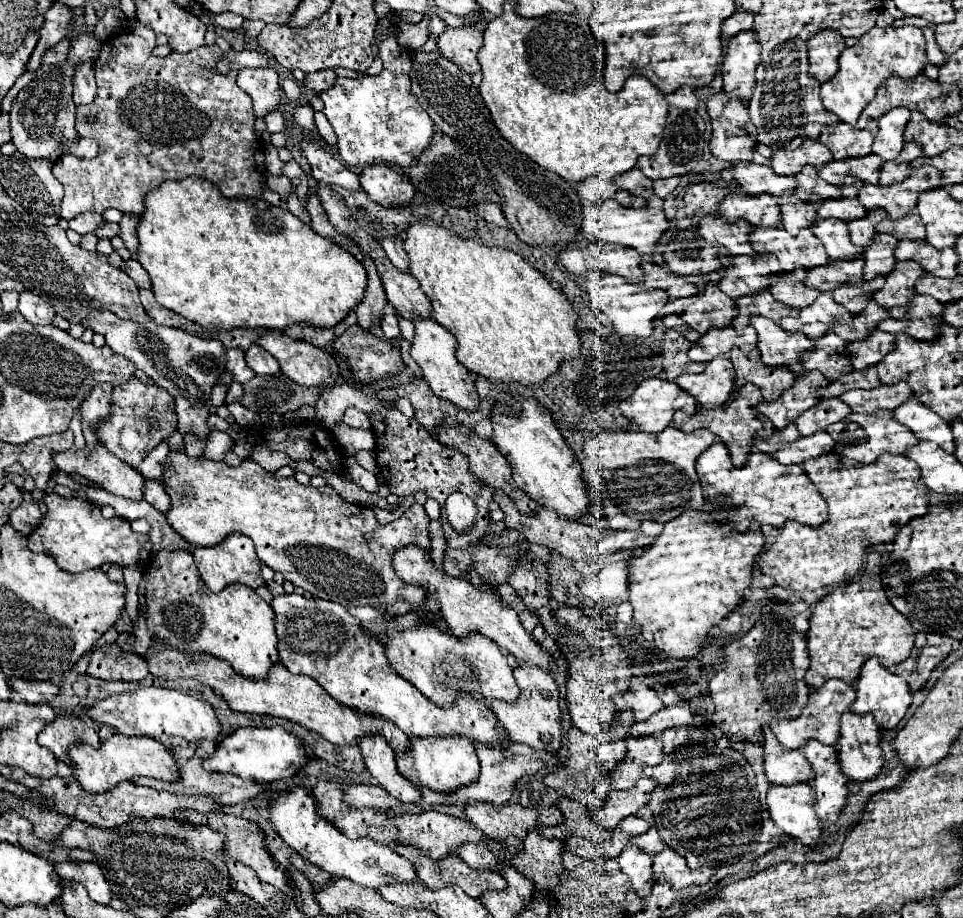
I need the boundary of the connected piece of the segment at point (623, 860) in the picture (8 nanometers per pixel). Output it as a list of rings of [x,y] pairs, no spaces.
[[[628,844],[616,858],[622,874],[626,874],[640,898],[652,890],[652,856],[642,852],[638,846]]]

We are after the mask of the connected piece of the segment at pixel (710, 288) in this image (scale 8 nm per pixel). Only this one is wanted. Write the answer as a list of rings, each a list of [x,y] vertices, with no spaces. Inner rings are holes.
[[[708,284],[704,294],[682,312],[680,318],[686,326],[698,332],[706,332],[712,326],[728,326],[734,318],[734,300],[714,284]]]

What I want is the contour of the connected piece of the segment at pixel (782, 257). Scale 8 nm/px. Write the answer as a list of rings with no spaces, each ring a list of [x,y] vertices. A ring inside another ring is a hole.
[[[752,226],[748,240],[756,252],[774,254],[780,264],[788,264],[788,272],[798,267],[822,266],[828,262],[828,254],[822,242],[810,232],[810,228],[802,228],[800,234],[792,236],[778,226]]]

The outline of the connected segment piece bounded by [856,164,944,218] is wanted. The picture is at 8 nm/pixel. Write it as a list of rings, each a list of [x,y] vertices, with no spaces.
[[[934,166],[916,168],[904,182],[880,186],[880,184],[862,184],[858,188],[858,202],[870,208],[882,208],[890,214],[890,218],[900,218],[902,214],[914,210],[918,202],[918,194],[930,186],[944,186],[940,182],[940,172]]]

